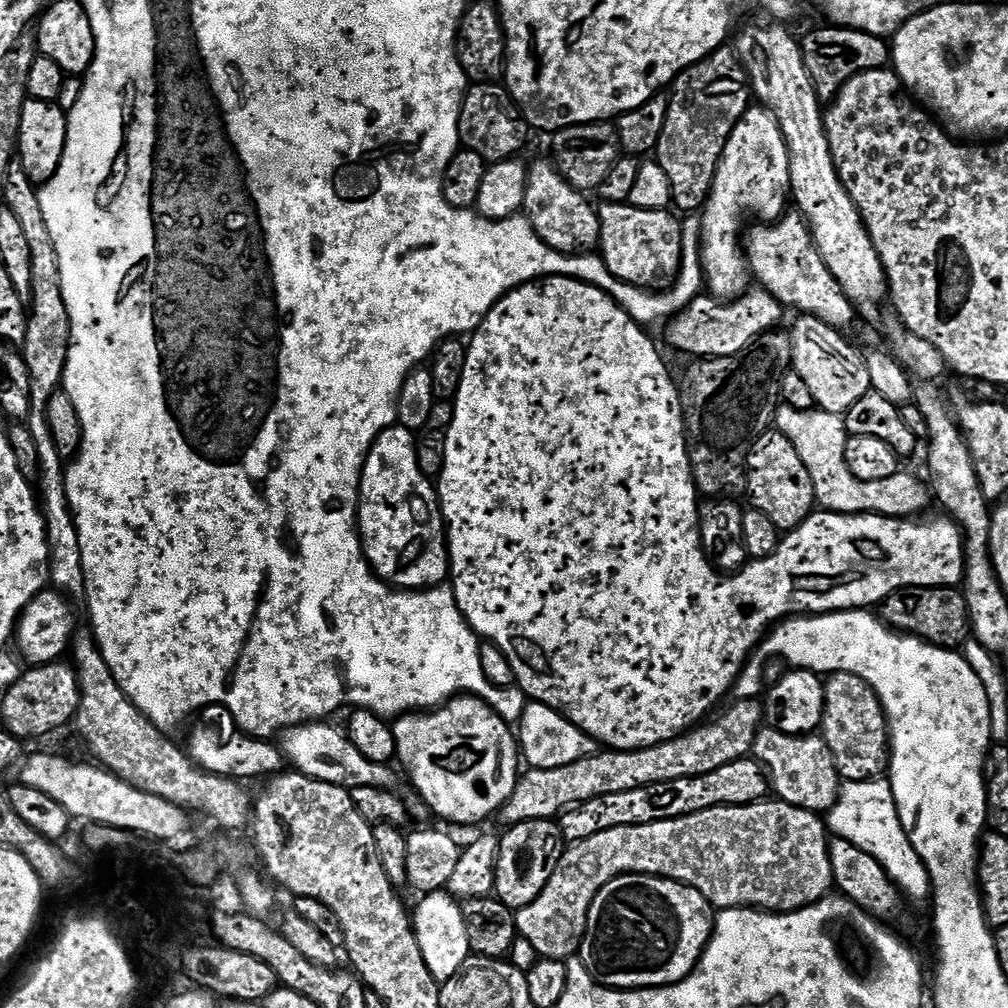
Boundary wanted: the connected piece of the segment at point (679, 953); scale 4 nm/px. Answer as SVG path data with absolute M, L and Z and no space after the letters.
M619 876L606 882L602 890L598 890L590 906L586 934L584 941L580 943L578 959L586 966L590 975L607 988L662 988L666 984L685 980L696 969L713 931L713 906L690 885L661 876Z

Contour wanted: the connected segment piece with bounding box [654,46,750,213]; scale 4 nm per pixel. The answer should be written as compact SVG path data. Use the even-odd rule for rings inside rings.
M731 47L717 48L704 60L684 69L672 81L667 97L666 122L662 122L662 134L654 149L654 161L666 174L671 203L684 212L695 213L706 196L705 185L700 185L704 171L706 176L707 172L715 169L734 126L750 106L748 76Z

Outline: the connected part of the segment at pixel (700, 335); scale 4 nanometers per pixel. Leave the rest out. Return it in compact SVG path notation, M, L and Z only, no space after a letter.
M749 290L734 300L717 300L711 294L693 295L683 310L667 321L664 336L672 348L685 352L688 358L736 356L749 348L759 336L771 332L780 320L782 306L763 290Z

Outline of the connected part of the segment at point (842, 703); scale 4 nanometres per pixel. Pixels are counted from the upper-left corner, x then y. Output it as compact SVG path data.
M833 672L824 680L822 735L832 751L841 781L874 780L887 769L890 755L888 720L880 709L874 690L861 676Z

